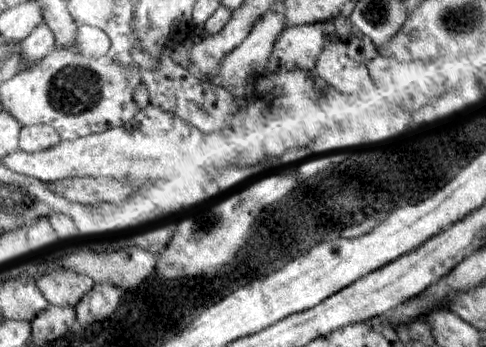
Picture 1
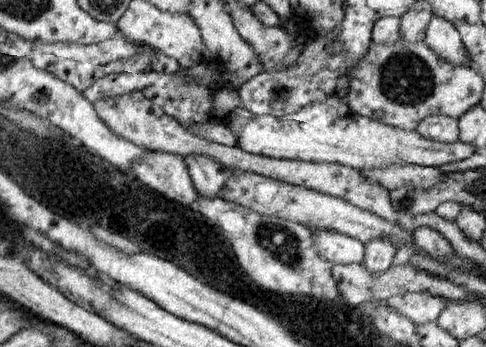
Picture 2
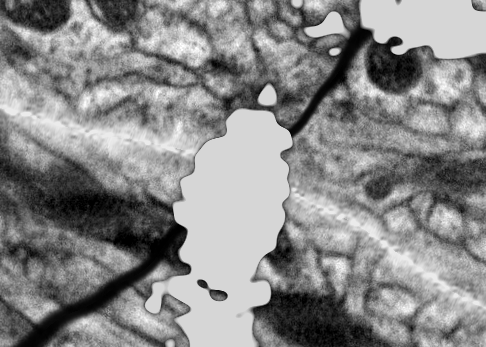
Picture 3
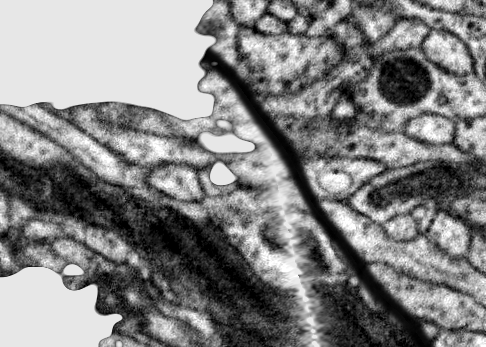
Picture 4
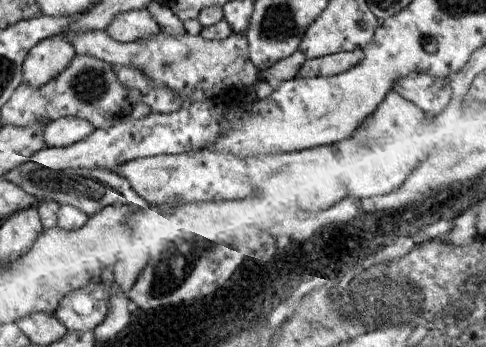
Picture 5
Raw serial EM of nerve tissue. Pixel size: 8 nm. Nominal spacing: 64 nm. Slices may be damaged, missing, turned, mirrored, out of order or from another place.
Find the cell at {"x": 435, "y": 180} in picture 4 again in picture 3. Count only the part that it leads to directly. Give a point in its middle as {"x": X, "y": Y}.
{"x": 445, "y": 178}

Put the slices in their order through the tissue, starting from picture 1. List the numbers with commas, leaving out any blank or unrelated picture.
1, 2, 3, 4, 5

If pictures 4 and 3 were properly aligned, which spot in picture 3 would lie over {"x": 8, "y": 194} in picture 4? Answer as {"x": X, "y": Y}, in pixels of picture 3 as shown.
{"x": 18, "y": 208}

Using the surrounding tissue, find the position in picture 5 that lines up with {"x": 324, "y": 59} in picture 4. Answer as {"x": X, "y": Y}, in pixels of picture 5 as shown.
{"x": 169, "y": 62}

